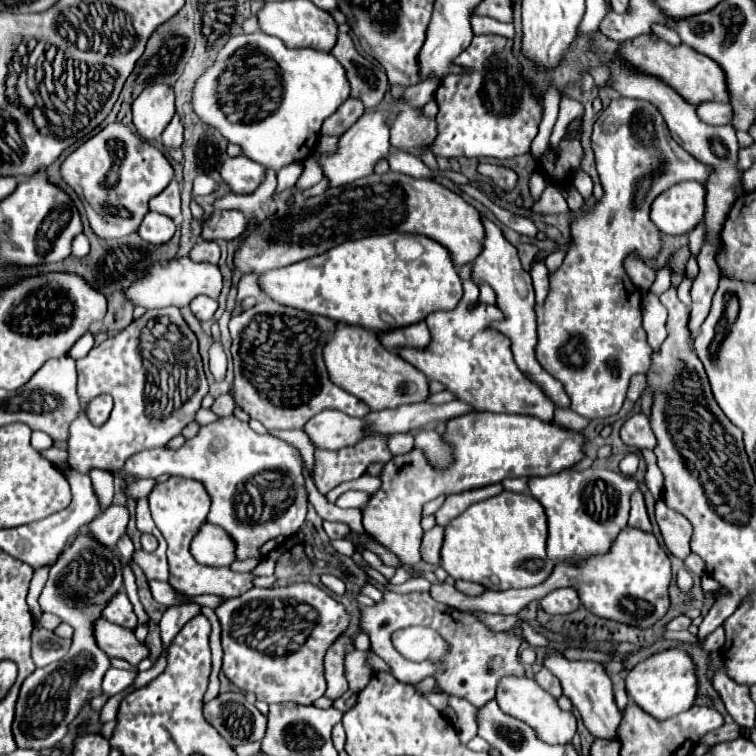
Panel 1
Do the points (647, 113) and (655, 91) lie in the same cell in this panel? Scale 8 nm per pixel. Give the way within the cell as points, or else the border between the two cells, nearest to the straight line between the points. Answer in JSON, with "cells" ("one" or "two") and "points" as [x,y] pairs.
{"cells":"two","points":[[619,96],[653,103],[664,117],[670,134],[679,141],[680,146],[686,152],[689,152],[694,157],[694,160],[700,161],[707,166]]}

